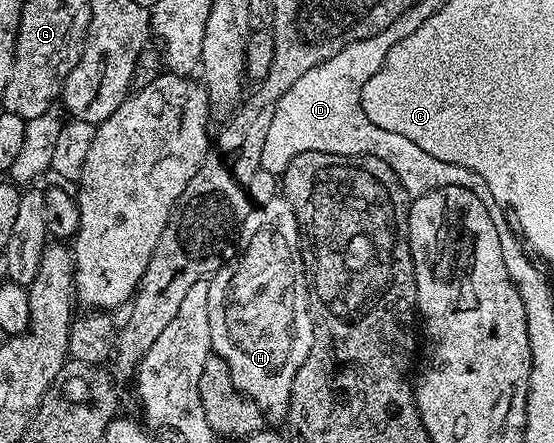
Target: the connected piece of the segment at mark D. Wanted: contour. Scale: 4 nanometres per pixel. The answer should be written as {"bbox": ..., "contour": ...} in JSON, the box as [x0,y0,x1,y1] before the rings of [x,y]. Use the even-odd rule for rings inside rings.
{"bbox":[261,64,476,200],"contour":[[[327,64],[321,70],[301,76],[301,80],[297,80],[297,84],[293,84],[293,88],[281,96],[277,112],[273,112],[273,124],[269,124],[269,132],[265,136],[265,148],[261,148],[262,169],[273,172],[276,176],[282,175],[296,154],[305,152],[368,154],[385,160],[385,164],[391,166],[391,171],[411,200],[433,192],[439,186],[470,187],[476,181],[475,174],[469,168],[461,168],[461,164],[449,164],[445,160],[437,160],[437,156],[429,156],[429,152],[415,150],[411,140],[397,136],[397,132],[391,132],[390,139],[385,140],[381,146],[369,144],[367,140],[371,140],[371,130],[375,130],[375,126],[367,124],[371,128],[361,128],[363,114],[345,116],[345,110],[341,112],[341,100],[345,104],[341,90],[335,92],[329,88],[329,78],[339,82],[339,72],[333,66],[335,64]]]}

